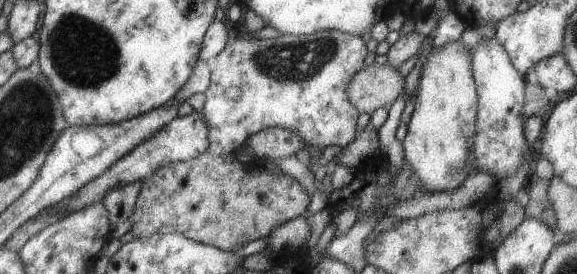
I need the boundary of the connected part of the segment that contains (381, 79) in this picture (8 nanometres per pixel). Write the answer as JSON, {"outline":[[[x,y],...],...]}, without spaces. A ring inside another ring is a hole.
{"outline":[[[372,63],[363,67],[350,80],[347,94],[360,112],[373,114],[377,109],[389,109],[403,94],[405,78],[389,63]]]}

